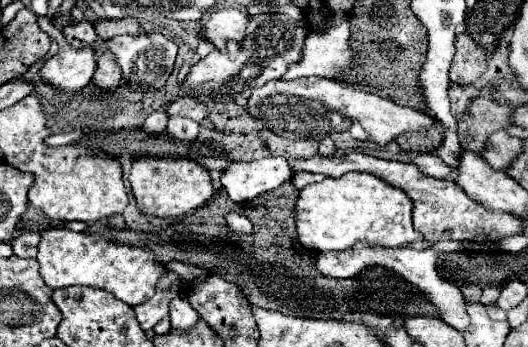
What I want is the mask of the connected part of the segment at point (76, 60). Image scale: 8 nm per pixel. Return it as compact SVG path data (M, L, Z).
M39 16L38 25L59 44L57 54L43 64L41 76L57 90L73 92L87 86L97 68L95 52L91 48L73 48L48 16Z

